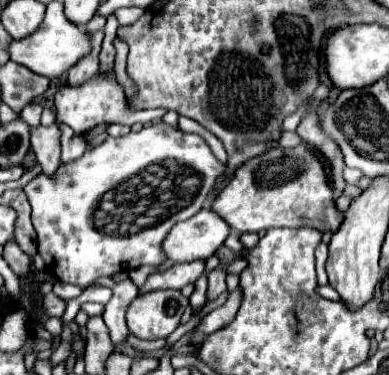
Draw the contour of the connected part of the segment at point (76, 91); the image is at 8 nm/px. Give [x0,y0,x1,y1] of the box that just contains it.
[54,69,166,135]

